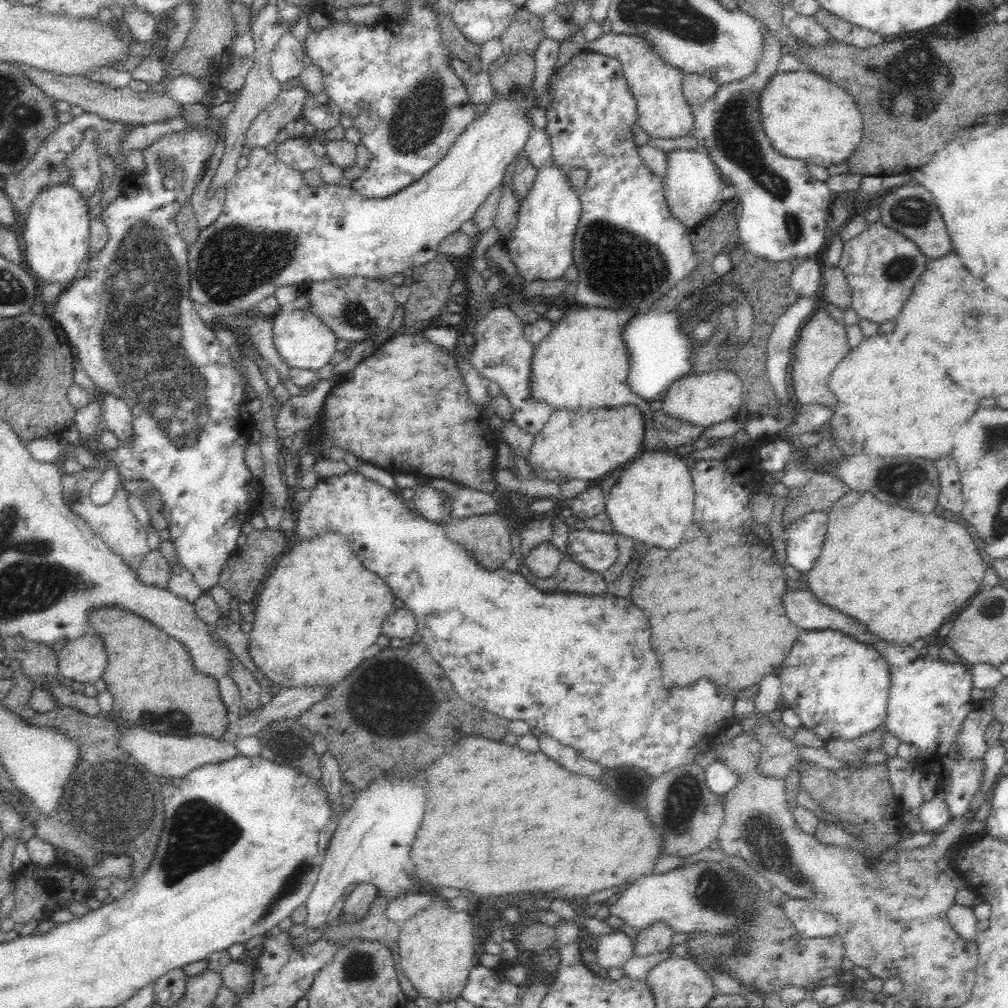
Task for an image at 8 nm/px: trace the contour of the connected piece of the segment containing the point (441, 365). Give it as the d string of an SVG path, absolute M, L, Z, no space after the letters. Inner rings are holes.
M400 331L374 349L371 356L363 358L333 386L322 408L318 416L318 434L314 434L316 438L310 438L312 444L308 446L320 457L327 457L334 446L344 451L350 450L358 458L386 468L392 474L406 472L422 477L428 474L428 477L456 481L464 487L488 493L497 488L494 470L497 468L495 456L498 440L494 431L489 428L482 410L470 398L455 357L418 331Z

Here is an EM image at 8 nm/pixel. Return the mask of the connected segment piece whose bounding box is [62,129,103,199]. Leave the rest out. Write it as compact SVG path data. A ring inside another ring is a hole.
M94 129L85 131L82 142L66 156L64 167L70 171L68 183L87 199L100 186L101 155L97 147L97 134Z

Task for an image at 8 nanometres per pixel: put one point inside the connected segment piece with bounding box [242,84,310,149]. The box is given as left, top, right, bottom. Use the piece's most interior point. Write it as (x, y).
(287, 106)

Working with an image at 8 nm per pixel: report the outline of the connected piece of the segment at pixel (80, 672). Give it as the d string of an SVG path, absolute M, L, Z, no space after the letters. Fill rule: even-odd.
M91 632L66 642L58 653L60 678L85 684L101 679L107 667L107 654L100 635Z

